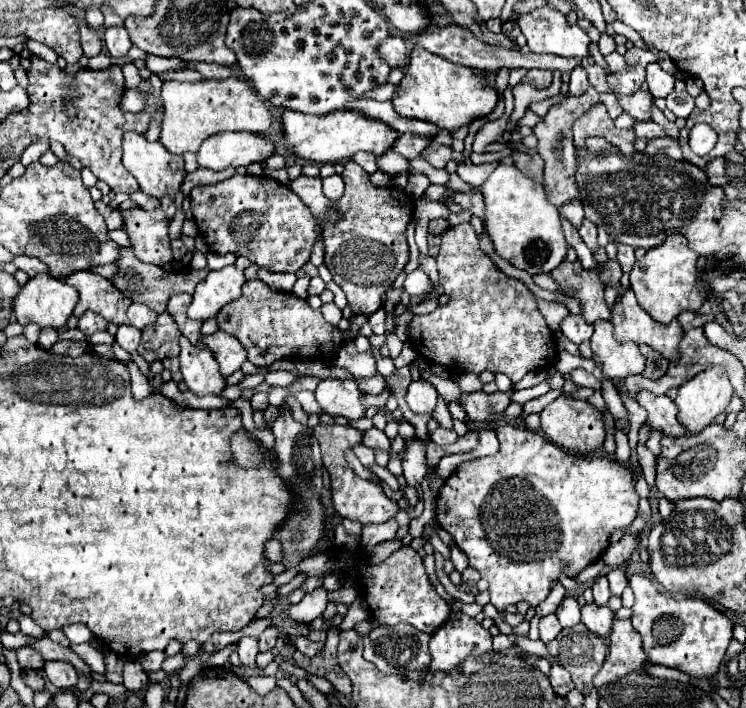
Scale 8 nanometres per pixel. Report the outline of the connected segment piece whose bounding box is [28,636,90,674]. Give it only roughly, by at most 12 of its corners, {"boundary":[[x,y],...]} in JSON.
{"boundary":[[48,636],[32,638],[28,646],[44,660],[66,660],[78,672],[88,668],[70,648]]}

